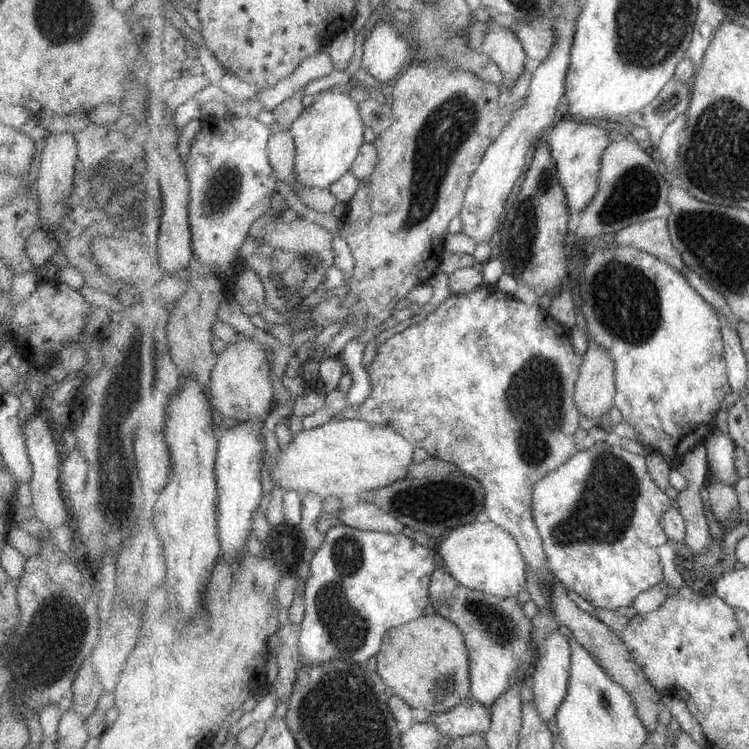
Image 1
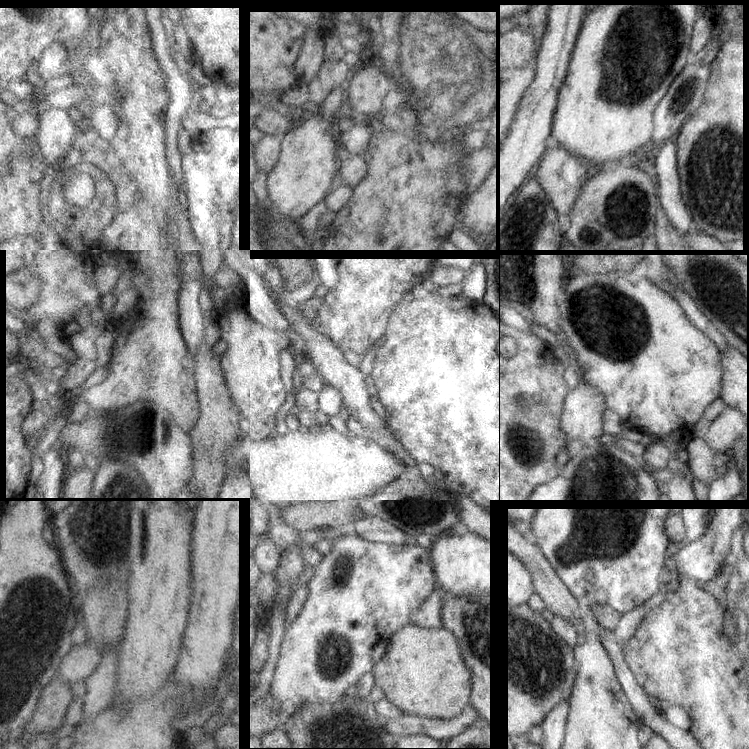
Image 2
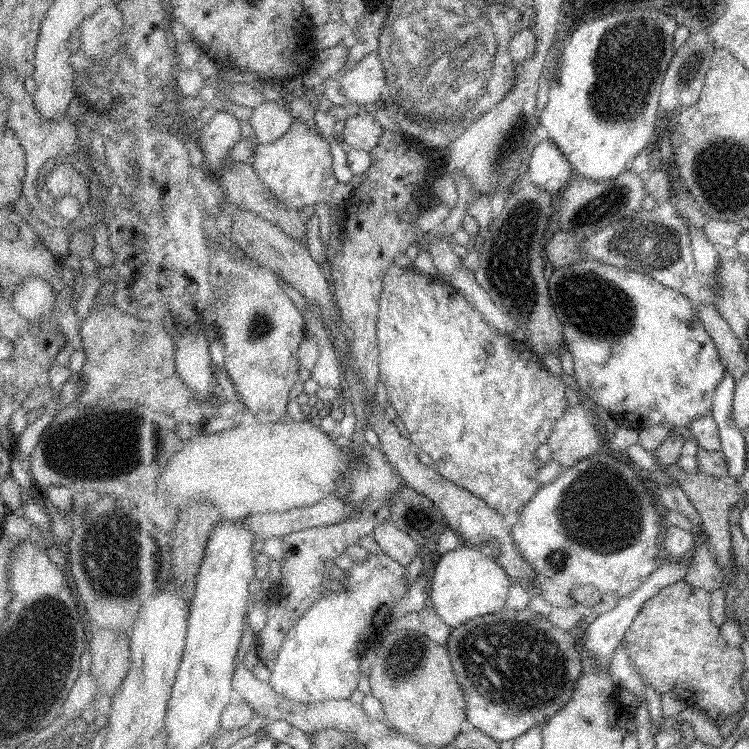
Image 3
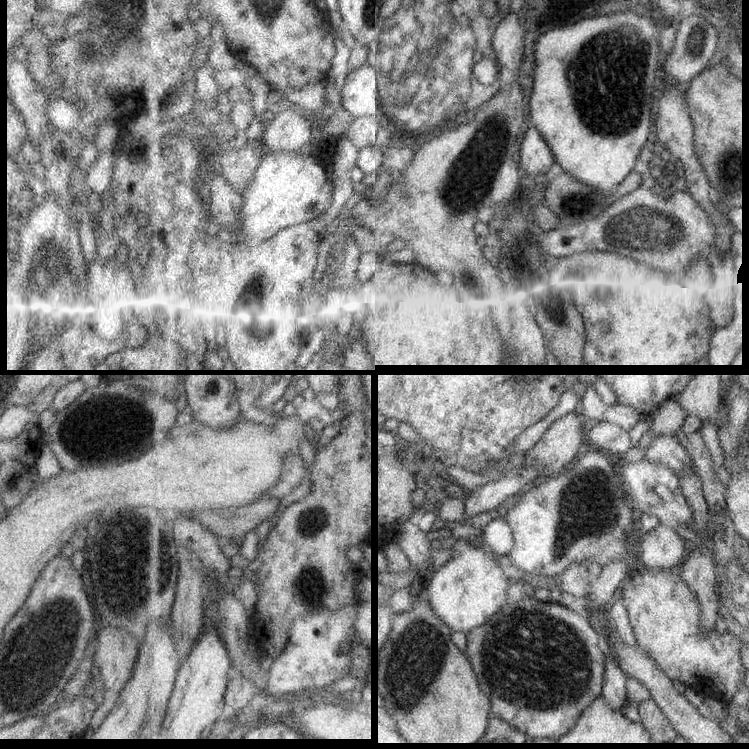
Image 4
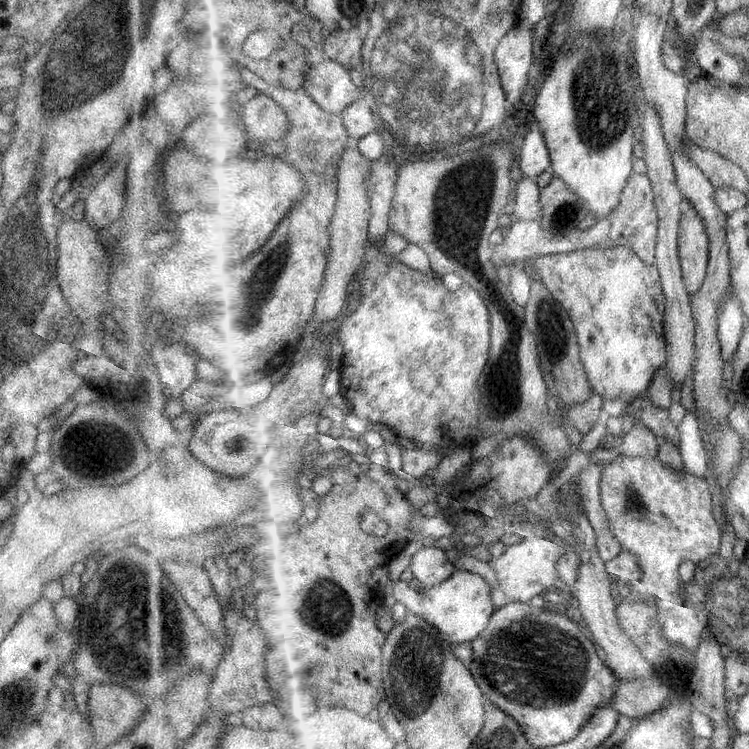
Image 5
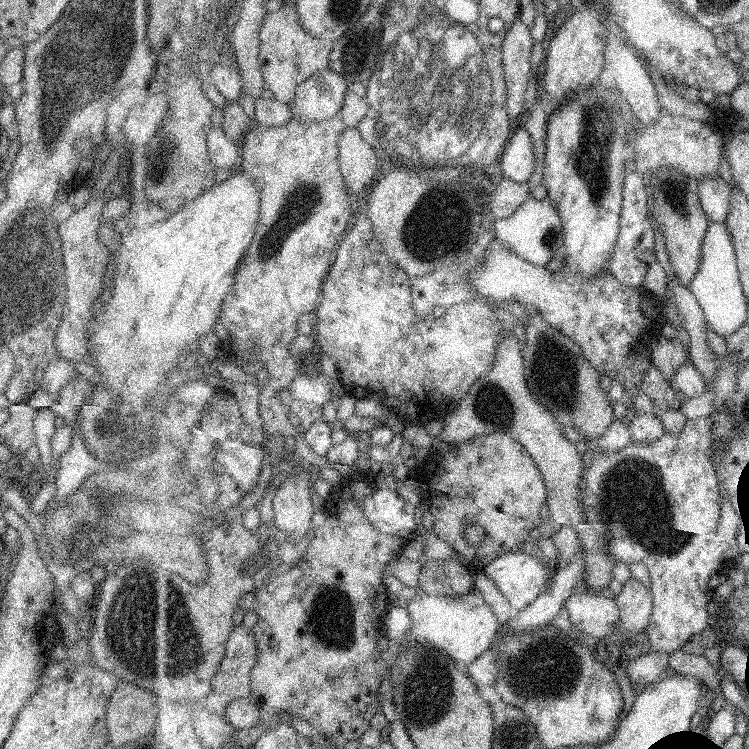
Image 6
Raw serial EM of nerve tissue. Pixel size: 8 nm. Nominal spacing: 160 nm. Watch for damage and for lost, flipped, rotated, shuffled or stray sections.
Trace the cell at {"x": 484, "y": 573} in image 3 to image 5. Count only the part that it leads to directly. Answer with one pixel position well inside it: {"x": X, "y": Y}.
{"x": 461, "y": 607}

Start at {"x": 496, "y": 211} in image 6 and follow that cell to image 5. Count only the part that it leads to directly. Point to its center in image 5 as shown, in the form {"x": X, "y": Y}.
{"x": 528, "y": 204}

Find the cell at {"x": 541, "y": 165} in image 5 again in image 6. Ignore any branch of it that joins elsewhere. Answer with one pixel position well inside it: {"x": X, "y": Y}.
{"x": 519, "y": 162}

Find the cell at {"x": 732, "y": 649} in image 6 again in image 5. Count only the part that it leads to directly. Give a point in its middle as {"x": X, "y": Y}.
{"x": 740, "y": 676}

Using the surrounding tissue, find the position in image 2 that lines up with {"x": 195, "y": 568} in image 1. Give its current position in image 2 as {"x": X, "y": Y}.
{"x": 184, "y": 564}

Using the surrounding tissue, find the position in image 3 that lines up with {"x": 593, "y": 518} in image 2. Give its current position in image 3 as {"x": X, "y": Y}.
{"x": 592, "y": 514}

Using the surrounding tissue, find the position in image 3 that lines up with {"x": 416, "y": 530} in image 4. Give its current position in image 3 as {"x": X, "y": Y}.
{"x": 412, "y": 539}

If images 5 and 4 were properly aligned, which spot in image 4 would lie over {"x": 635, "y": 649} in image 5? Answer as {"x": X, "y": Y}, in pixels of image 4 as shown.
{"x": 634, "y": 635}

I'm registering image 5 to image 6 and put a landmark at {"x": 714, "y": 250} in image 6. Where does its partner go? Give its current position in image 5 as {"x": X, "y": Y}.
{"x": 715, "y": 236}

